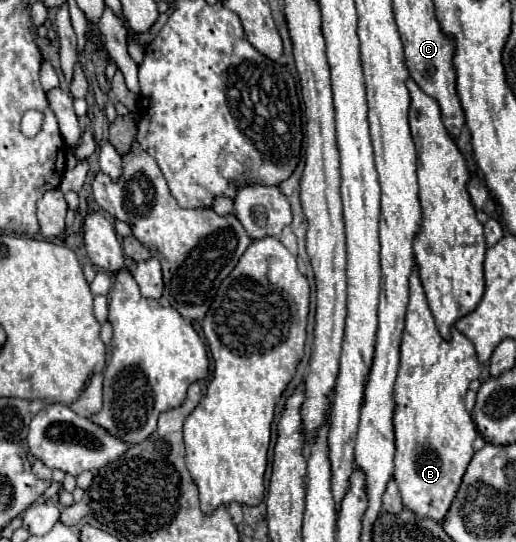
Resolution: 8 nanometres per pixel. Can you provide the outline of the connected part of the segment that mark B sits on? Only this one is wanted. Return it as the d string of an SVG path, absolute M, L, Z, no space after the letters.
M417 265L409 277L409 291L401 339L401 367L393 389L395 481L407 509L419 517L431 517L443 523L459 489L459 481L473 457L477 431L465 409L465 393L469 383L479 377L481 367L471 341L461 331L451 327L449 339L437 331Z

